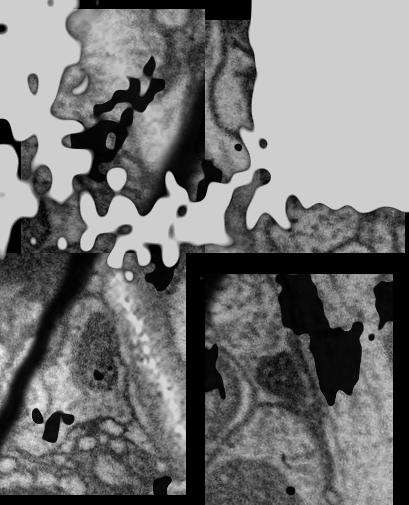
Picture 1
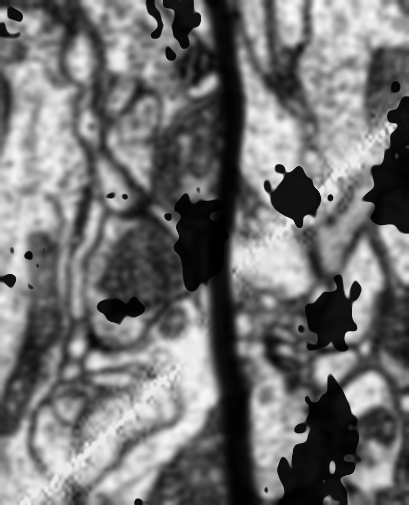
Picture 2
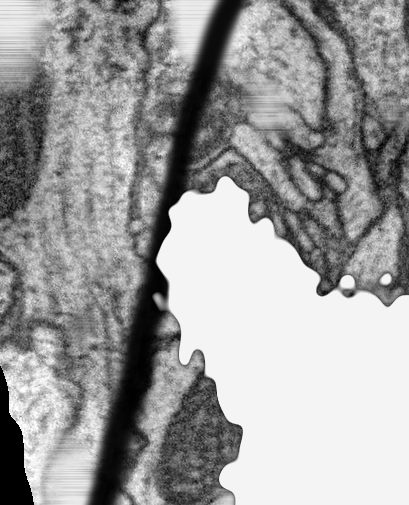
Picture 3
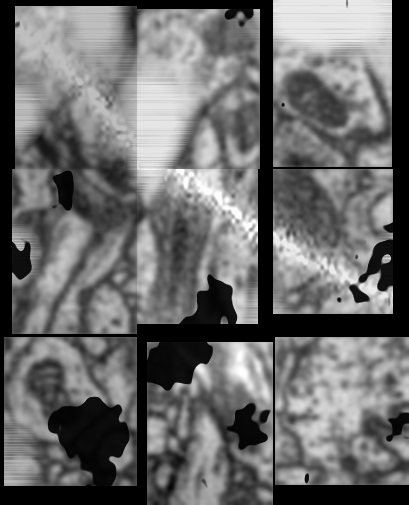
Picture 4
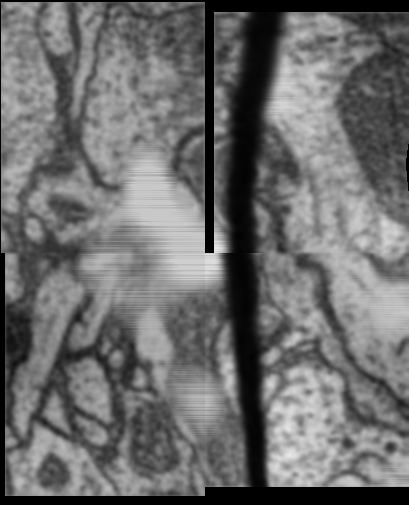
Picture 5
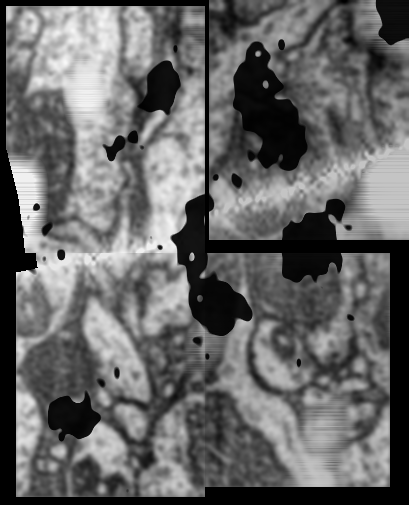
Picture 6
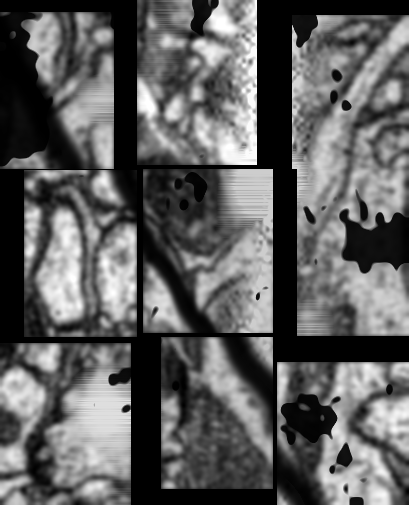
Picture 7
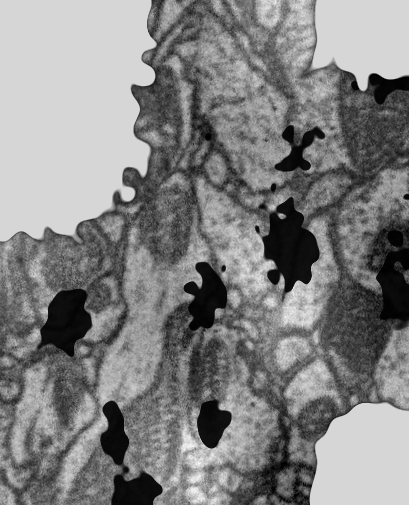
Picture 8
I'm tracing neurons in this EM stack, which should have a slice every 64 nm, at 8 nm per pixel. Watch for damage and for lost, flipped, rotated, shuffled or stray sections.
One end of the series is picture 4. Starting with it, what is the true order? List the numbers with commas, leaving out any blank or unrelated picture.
4, 5, 1, 3, 6, 2, 8, 7

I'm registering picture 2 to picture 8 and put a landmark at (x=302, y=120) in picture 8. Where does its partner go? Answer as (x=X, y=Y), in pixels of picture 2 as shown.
(x=324, y=145)

